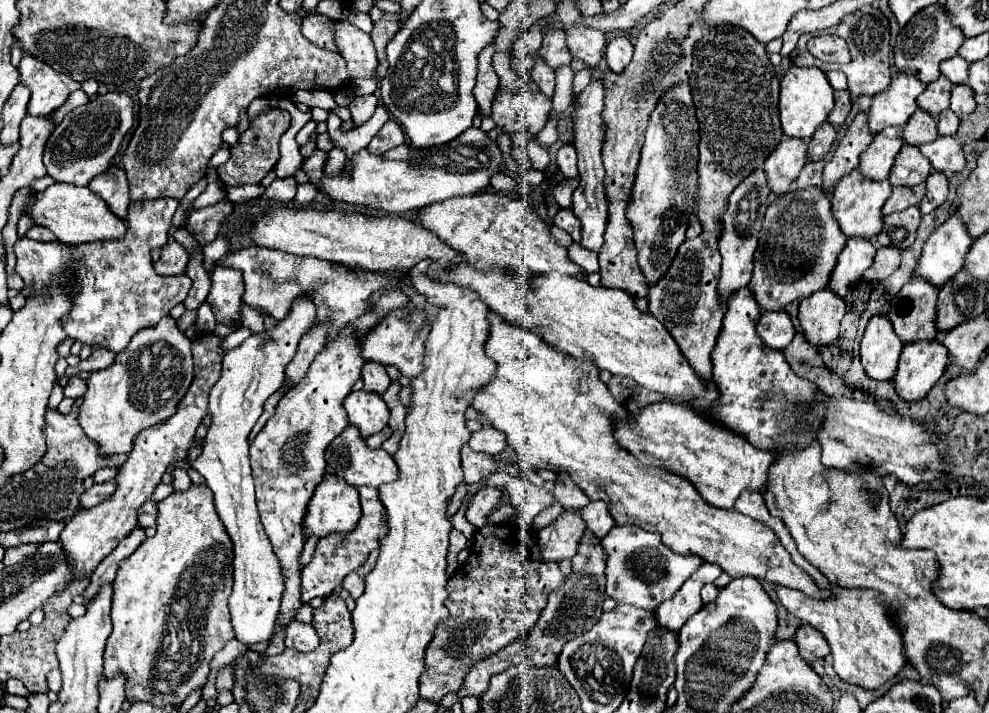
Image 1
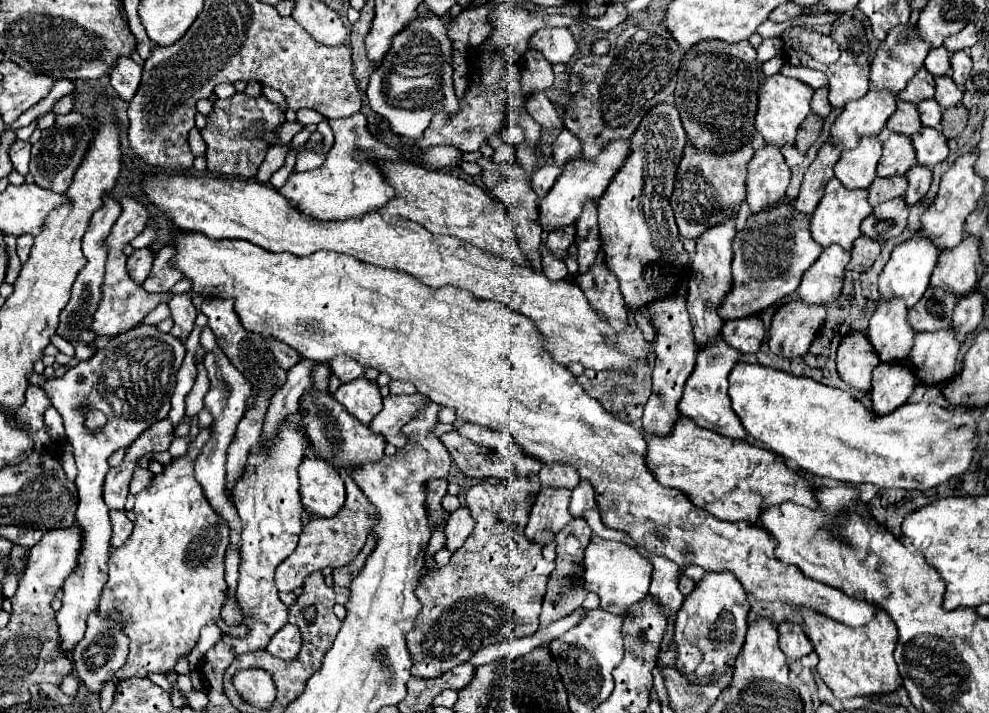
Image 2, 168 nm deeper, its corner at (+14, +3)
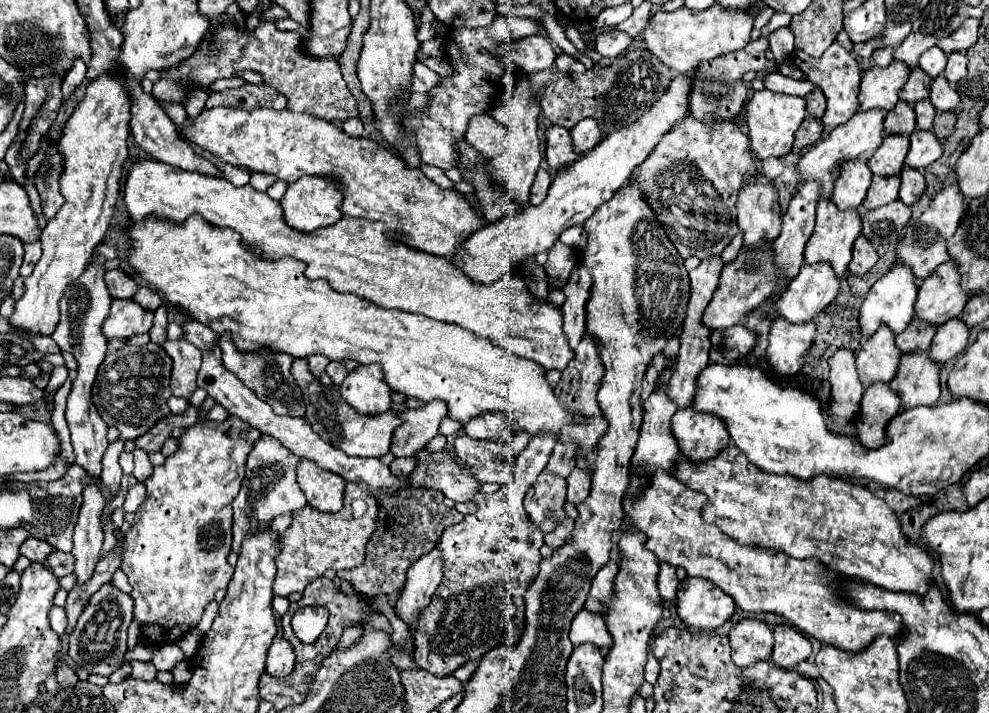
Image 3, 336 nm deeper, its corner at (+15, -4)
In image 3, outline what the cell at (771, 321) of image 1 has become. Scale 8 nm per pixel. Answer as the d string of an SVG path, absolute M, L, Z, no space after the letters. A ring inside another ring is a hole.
M736 325L722 331L712 331L710 335L710 361L722 365L734 365L744 359L756 345L756 333L744 325Z

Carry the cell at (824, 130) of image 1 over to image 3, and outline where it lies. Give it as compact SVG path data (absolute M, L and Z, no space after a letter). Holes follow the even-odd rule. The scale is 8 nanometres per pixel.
M808 115L802 121L802 125L798 127L798 131L796 131L796 141L794 141L794 149L792 151L800 153L802 149L806 149L810 145L816 145L820 141L820 137L822 137L822 129L824 129L822 121Z

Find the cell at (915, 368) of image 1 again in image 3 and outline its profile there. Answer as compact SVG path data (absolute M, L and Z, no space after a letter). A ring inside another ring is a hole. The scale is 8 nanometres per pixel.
M872 383L858 413L858 439L866 447L880 447L888 421L900 411L900 397L888 389L888 383Z

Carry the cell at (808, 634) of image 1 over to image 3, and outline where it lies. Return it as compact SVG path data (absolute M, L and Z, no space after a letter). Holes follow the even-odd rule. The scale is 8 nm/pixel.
M778 625L774 629L774 653L772 659L778 667L792 669L806 661L812 653L812 645L804 633L790 625Z

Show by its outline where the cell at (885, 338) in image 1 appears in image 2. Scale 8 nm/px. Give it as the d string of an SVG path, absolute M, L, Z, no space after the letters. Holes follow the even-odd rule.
M861 332L847 334L837 350L837 374L839 378L863 392L869 392L871 372L879 364L875 350L869 346L869 340Z

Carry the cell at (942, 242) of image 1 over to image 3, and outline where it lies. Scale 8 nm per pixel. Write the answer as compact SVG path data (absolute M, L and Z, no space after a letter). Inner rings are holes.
M896 263L888 273L884 273L868 291L862 309L860 309L860 329L864 339L868 339L882 323L886 323L894 333L902 333L910 319L914 317L914 305L916 305L916 293L918 293L918 279L912 273L912 269L904 263Z

